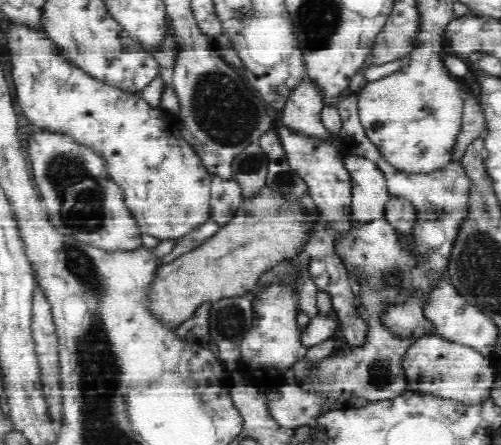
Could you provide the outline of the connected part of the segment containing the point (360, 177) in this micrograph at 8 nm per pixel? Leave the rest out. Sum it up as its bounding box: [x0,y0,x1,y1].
[343,154,393,222]

